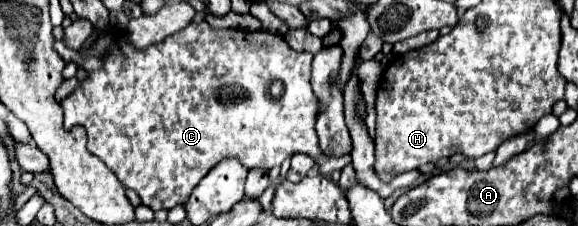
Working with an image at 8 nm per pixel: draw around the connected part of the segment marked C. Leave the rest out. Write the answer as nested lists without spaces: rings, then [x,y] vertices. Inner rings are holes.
[[[200,21],[200,23],[190,23],[186,29],[166,37],[162,43],[150,45],[146,49],[136,49],[128,43],[128,35],[126,35],[128,31],[118,31],[118,33],[124,33],[124,35],[112,35],[114,41],[112,41],[108,53],[102,55],[102,63],[104,63],[102,69],[92,71],[86,79],[80,79],[76,89],[68,97],[62,99],[64,127],[66,129],[72,129],[74,125],[84,127],[86,135],[88,135],[86,149],[92,155],[96,155],[98,159],[102,159],[106,163],[106,167],[110,167],[116,173],[116,177],[122,181],[122,185],[126,189],[134,189],[140,195],[142,203],[148,205],[150,209],[172,209],[172,207],[184,203],[190,197],[192,189],[198,185],[198,181],[212,167],[216,167],[222,159],[228,159],[228,157],[240,159],[240,163],[246,169],[270,171],[272,167],[280,167],[286,157],[292,157],[294,153],[306,153],[316,161],[322,175],[328,175],[332,171],[340,171],[352,161],[350,157],[330,159],[330,157],[324,157],[324,153],[320,153],[318,137],[316,137],[316,131],[314,131],[314,123],[316,123],[316,115],[318,115],[318,99],[312,93],[312,87],[310,87],[312,55],[310,53],[298,53],[298,51],[290,49],[288,43],[280,35],[274,35],[274,33],[268,33],[268,31],[254,31],[252,33],[252,31],[246,31],[246,29],[214,29],[206,21]],[[274,81],[280,81],[280,85],[282,85],[280,95],[274,95],[270,91]]]

